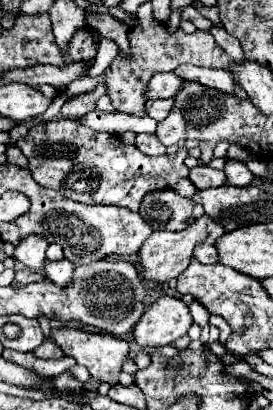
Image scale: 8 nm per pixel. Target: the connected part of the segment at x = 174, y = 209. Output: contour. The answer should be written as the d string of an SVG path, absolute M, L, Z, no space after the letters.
M155 190L141 202L141 216L153 230L181 232L203 216L203 206L191 198L183 198L173 190Z

